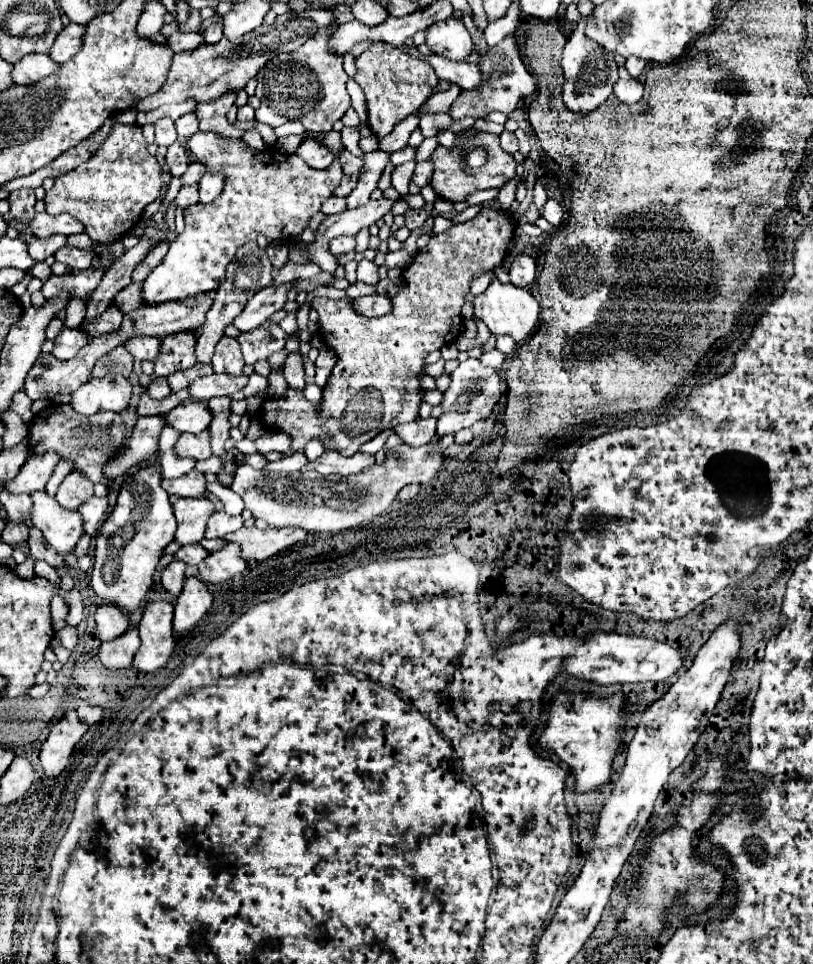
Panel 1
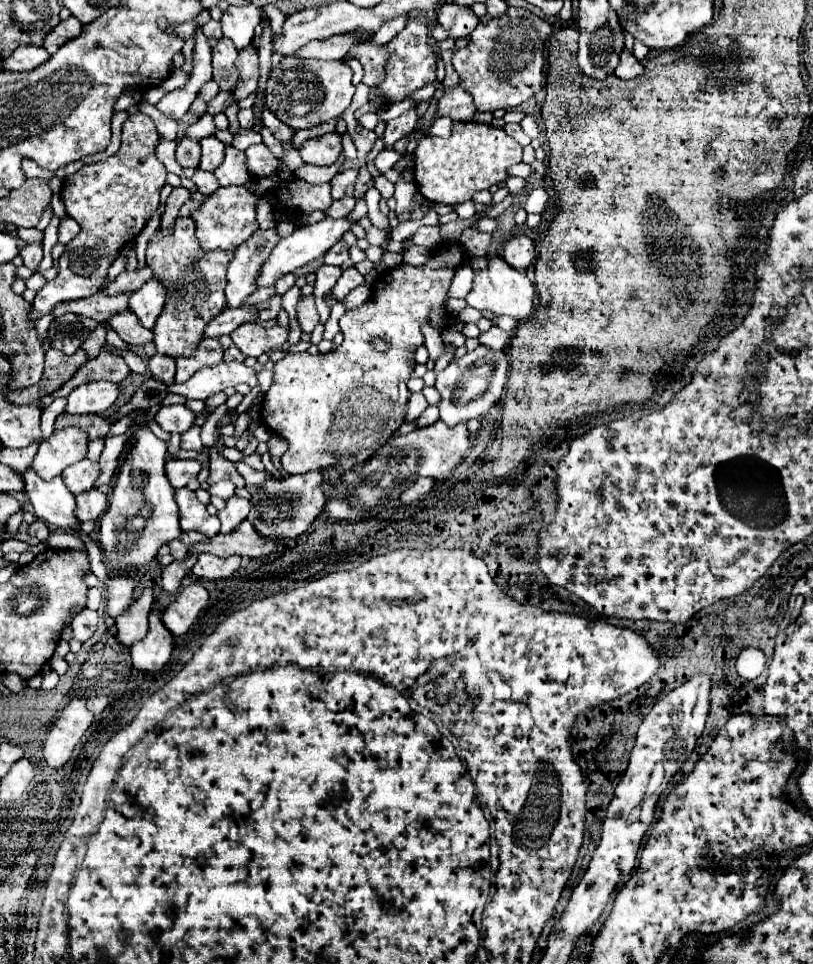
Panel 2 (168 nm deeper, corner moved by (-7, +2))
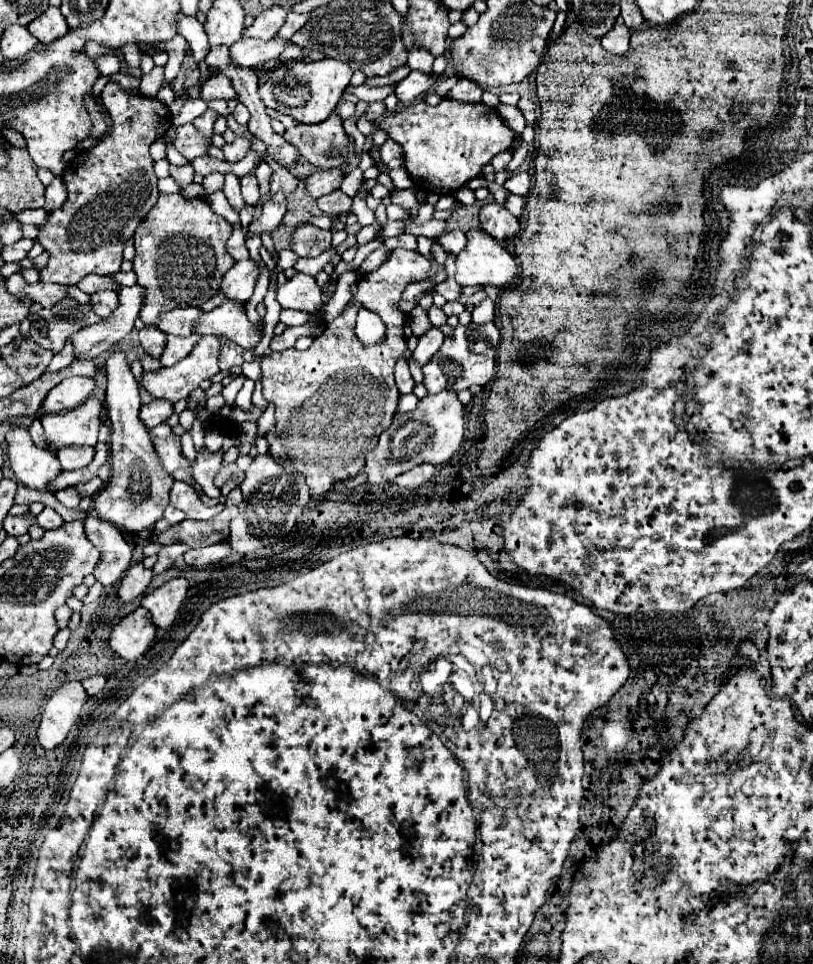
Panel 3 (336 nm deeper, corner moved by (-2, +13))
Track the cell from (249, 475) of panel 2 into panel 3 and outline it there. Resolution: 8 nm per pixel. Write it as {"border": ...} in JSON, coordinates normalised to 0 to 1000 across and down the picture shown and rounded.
{"border":[[[248,465],[241,472],[237,483],[237,493],[241,500],[247,504],[250,511],[257,516],[269,516],[272,509],[264,505],[262,497],[264,491],[269,489],[273,482],[273,473],[276,468],[271,466],[267,470],[257,470],[253,465]]]}

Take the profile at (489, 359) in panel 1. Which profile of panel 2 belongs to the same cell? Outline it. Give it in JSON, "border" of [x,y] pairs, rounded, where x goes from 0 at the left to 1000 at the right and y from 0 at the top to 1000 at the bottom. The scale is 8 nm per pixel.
{"border":[[[605,338],[600,344],[593,344],[588,353],[590,353],[590,357],[595,357],[605,365],[620,365],[620,361],[627,353],[627,346],[613,338]]]}

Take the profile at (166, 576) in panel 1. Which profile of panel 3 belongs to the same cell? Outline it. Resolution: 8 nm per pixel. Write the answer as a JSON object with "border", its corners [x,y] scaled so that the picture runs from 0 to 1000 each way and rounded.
{"border":[[[215,563],[215,565],[205,565],[205,567],[198,567],[198,572],[196,572],[196,580],[193,580],[193,584],[191,584],[191,588],[188,588],[188,592],[191,594],[200,594],[200,592],[205,592],[228,572],[230,572],[232,567],[230,565],[225,565],[225,563]]]}

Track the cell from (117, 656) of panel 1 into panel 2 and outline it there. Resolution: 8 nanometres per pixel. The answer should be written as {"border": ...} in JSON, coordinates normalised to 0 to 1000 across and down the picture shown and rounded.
{"border":[[[180,610],[175,618],[162,627],[162,633],[157,637],[150,637],[143,641],[145,651],[145,664],[160,672],[165,666],[172,666],[182,658],[182,639],[187,633],[187,612]]]}

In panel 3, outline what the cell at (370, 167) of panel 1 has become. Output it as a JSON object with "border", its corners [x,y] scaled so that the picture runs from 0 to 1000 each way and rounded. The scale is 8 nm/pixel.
{"border":[[[506,74],[493,86],[488,86],[486,99],[496,109],[506,109],[508,105],[518,103],[540,82],[538,76],[520,76],[520,74]]]}

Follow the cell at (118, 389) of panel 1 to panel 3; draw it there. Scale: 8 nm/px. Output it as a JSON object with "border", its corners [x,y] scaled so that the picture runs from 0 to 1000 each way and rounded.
{"border":[[[85,391],[77,393],[65,406],[58,408],[48,426],[41,435],[50,435],[60,428],[77,428],[100,420],[117,404],[117,395],[112,391]]]}

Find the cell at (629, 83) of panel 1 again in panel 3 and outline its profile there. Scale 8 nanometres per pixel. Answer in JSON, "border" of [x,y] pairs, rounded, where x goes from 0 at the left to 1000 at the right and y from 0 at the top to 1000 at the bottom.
{"border":[[[761,18],[761,20],[756,22],[756,28],[739,38],[739,47],[742,47],[747,53],[756,55],[756,57],[766,57],[766,55],[771,55],[774,38],[776,38],[776,32],[774,32],[771,26],[766,24],[766,18]]]}

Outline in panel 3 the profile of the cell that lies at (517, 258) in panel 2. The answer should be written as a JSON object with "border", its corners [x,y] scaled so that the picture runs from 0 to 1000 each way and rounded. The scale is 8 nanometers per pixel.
{"border":[[[604,209],[604,211],[592,215],[589,229],[592,229],[592,235],[604,246],[609,246],[611,250],[621,250],[626,246],[633,246],[638,242],[638,238],[641,238],[638,227],[631,225],[624,217],[611,213],[609,209]]]}

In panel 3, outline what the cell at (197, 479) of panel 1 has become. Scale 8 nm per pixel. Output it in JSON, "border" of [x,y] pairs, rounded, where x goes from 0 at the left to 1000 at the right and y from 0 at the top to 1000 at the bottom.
{"border":[[[188,453],[188,464],[193,468],[193,474],[198,478],[198,482],[213,491],[215,487],[220,484],[230,484],[232,478],[225,474],[223,470],[223,460],[220,457],[213,457],[213,455],[193,455]]]}

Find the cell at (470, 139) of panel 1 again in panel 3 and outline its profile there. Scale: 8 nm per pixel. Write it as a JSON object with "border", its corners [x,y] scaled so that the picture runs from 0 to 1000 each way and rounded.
{"border":[[[545,103],[538,111],[513,105],[471,121],[466,134],[496,152],[498,175],[510,194],[525,200],[555,202],[577,186],[592,182],[592,175],[616,157],[629,155],[633,138],[619,128],[609,111],[594,107],[562,107]]]}

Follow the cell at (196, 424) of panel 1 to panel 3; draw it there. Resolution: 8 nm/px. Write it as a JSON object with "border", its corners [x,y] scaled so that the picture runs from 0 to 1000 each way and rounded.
{"border":[[[188,414],[186,418],[173,420],[171,435],[181,445],[188,445],[191,441],[205,437],[210,433],[210,428],[213,428],[213,420],[210,418],[205,418],[203,414]]]}

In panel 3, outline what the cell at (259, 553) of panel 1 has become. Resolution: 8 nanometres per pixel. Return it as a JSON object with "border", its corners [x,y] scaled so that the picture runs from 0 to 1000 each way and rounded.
{"border":[[[278,525],[274,532],[264,534],[257,540],[237,540],[228,538],[205,551],[188,551],[183,561],[193,561],[196,565],[208,563],[228,563],[232,567],[255,567],[262,563],[272,563],[282,556],[283,540],[293,534],[292,525]]]}

